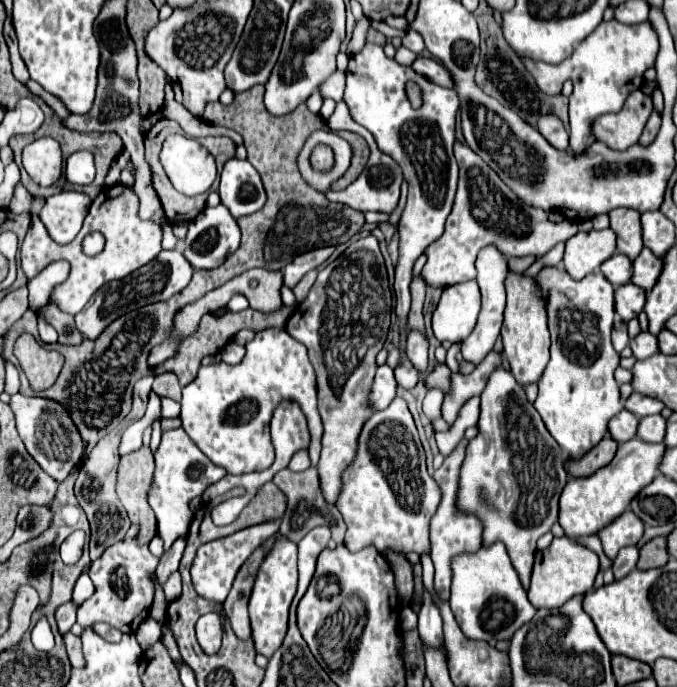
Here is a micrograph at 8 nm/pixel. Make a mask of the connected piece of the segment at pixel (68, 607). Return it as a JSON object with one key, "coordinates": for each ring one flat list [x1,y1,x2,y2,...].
{"coordinates":[[68,601,68,603,64,603,64,605,60,605,56,609,54,617,56,617,56,623,58,623,58,631,60,633,68,633,70,627,76,623,76,607,78,605,74,601]]}

